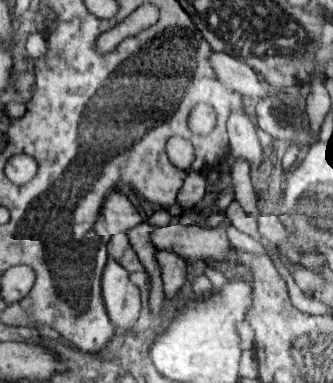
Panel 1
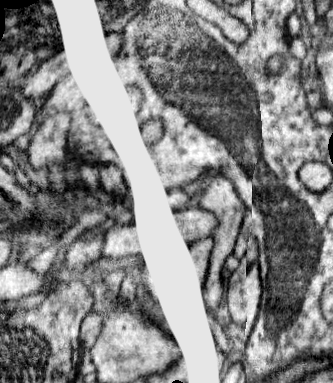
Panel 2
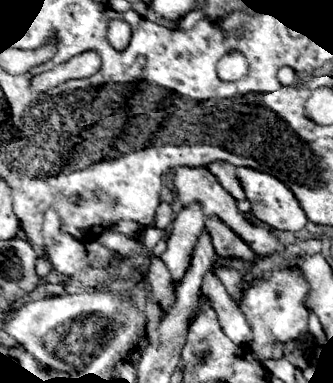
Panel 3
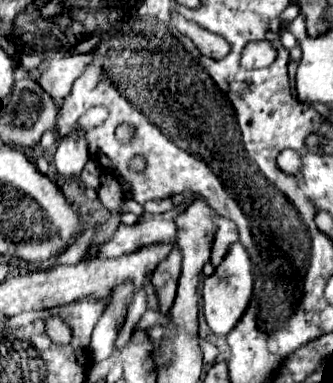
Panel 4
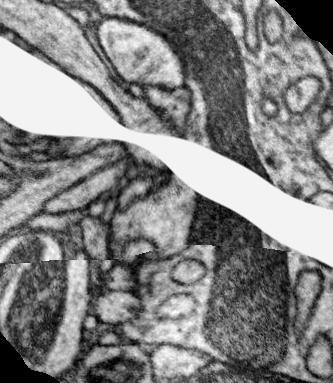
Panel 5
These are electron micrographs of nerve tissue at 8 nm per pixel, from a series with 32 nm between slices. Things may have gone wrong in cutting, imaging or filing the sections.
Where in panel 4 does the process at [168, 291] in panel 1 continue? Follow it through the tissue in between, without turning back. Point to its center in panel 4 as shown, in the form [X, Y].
[163, 280]

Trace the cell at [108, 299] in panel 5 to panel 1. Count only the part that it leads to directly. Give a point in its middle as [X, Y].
[241, 129]

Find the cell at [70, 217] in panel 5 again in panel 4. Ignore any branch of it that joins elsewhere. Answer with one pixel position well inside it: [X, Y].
[73, 253]

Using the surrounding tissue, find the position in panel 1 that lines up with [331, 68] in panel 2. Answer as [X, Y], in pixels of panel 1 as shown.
[1, 62]

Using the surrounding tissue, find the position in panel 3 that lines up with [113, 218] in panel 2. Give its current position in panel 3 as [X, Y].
[155, 247]

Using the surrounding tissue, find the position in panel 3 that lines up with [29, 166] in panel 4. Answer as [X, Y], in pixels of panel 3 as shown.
[54, 301]

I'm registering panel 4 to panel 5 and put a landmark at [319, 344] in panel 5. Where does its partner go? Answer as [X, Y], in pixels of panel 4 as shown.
[187, 1]

